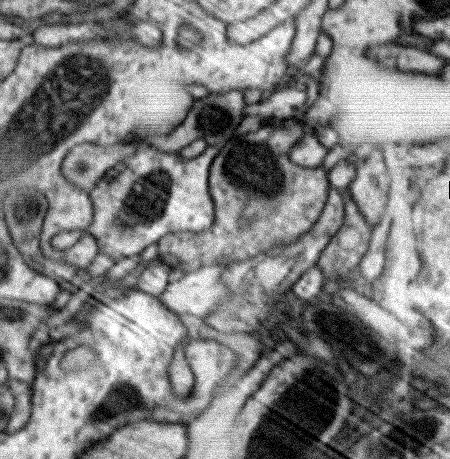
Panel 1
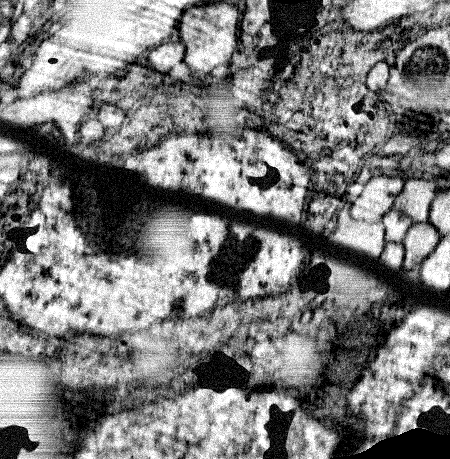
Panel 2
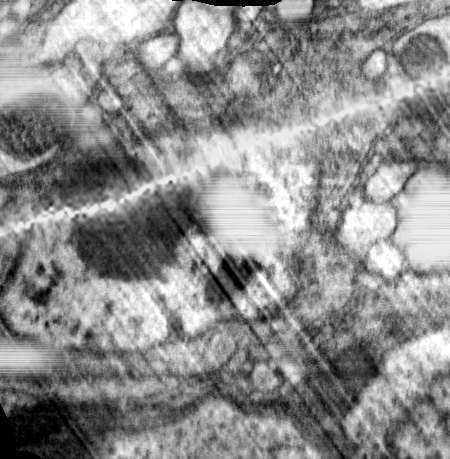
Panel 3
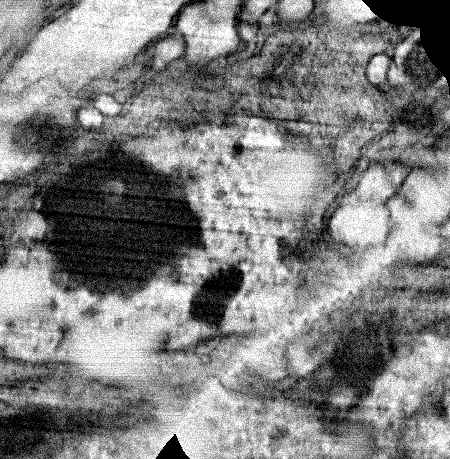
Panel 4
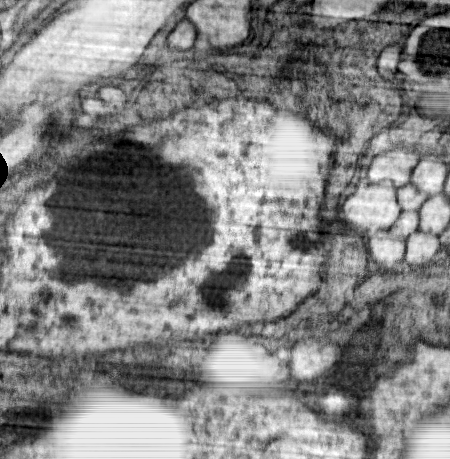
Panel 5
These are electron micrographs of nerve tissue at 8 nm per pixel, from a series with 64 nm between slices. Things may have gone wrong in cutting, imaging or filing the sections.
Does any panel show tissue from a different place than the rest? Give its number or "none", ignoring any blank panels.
1

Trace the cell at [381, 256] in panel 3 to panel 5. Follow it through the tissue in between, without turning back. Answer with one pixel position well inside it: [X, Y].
[388, 250]

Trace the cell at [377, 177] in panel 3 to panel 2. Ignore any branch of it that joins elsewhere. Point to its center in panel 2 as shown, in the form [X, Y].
[378, 197]

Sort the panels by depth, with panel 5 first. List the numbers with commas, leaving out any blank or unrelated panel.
5, 4, 2, 3

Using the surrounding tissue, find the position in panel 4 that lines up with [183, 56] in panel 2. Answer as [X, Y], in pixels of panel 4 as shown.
[179, 52]

